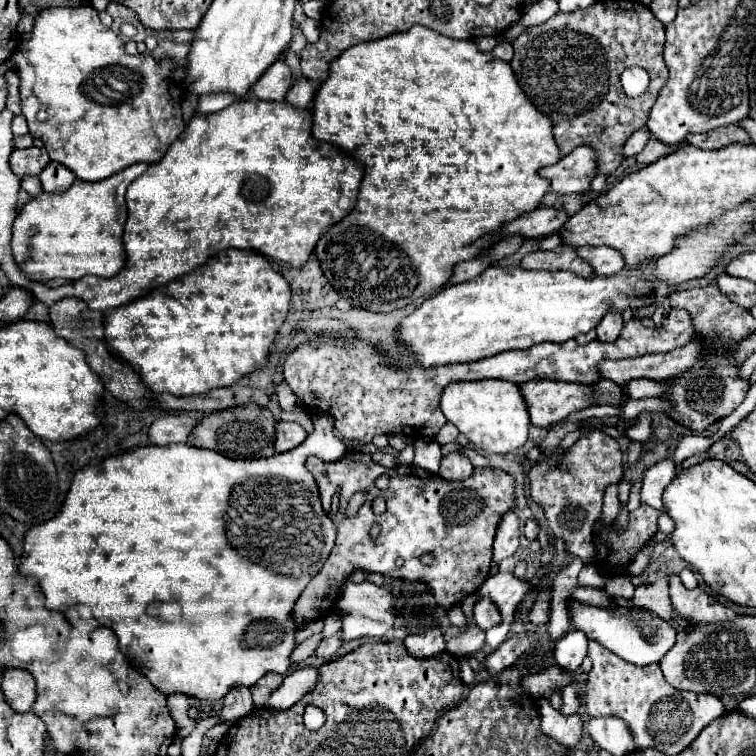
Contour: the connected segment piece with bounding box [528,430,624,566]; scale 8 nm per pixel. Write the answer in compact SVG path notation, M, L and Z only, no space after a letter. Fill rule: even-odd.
M594 430L572 444L556 466L534 464L528 472L530 496L544 508L550 530L556 538L562 538L566 542L566 550L582 558L586 566L592 566L596 556L592 528L602 512L604 490L610 484L622 480L622 470L622 450L618 442L612 436Z

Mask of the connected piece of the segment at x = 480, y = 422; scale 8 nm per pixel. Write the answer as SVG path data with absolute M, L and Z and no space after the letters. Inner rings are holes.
M480 380L480 382L452 382L444 388L440 408L448 422L452 422L460 434L478 450L508 454L526 444L530 416L522 400L520 388L508 380Z

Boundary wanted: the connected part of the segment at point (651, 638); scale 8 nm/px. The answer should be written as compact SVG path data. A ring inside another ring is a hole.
M572 604L570 606L570 616L572 622L578 630L582 630L588 638L598 640L604 644L608 650L624 658L626 662L646 666L660 662L662 656L674 646L676 640L676 630L670 626L670 622L662 620L658 614L652 610L642 610L642 608L614 608L614 610L602 610L596 606L588 604Z

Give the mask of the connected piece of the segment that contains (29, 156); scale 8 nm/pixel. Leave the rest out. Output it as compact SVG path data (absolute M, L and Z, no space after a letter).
M30 146L30 148L16 148L10 156L10 168L22 178L26 174L40 174L42 168L50 162L48 154L44 148L36 148L36 146Z

